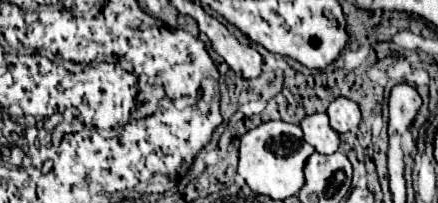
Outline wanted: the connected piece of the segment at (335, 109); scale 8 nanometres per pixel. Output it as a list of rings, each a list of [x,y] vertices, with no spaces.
[[[337,98],[335,102],[331,102],[327,114],[331,118],[331,128],[339,134],[351,132],[361,124],[361,108],[355,100],[349,98]]]

